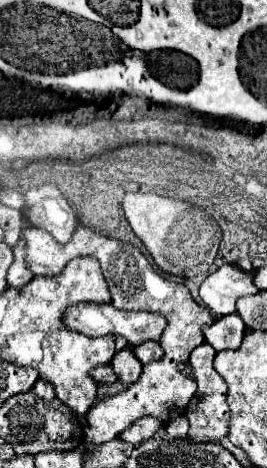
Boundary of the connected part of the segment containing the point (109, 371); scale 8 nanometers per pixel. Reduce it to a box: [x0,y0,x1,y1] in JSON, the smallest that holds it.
[91,364,115,384]

